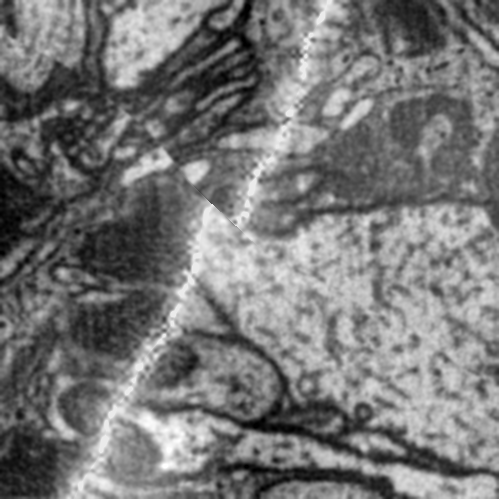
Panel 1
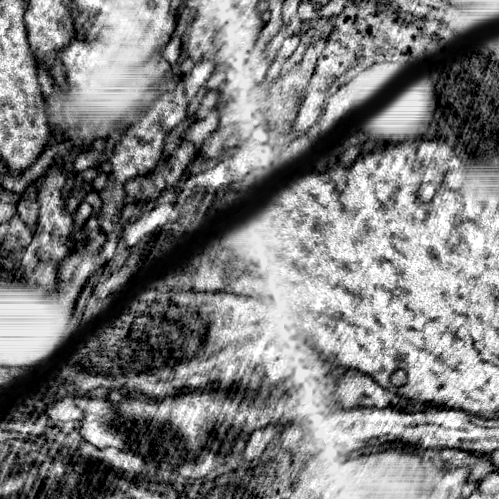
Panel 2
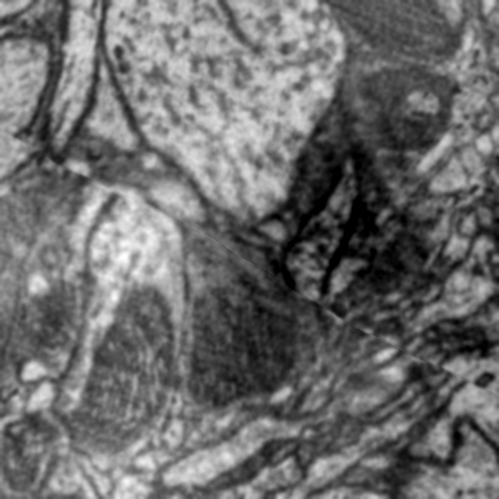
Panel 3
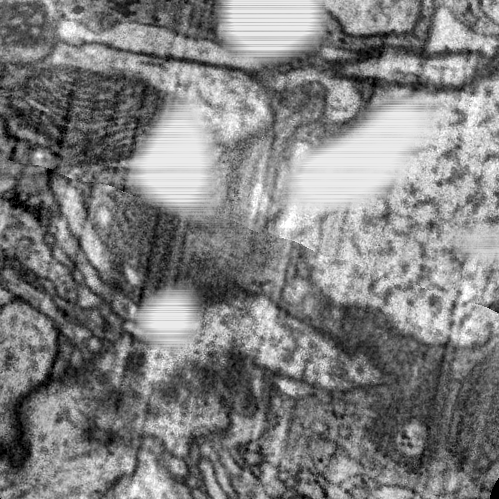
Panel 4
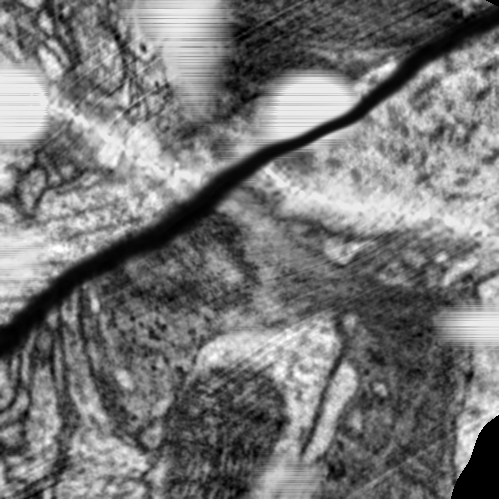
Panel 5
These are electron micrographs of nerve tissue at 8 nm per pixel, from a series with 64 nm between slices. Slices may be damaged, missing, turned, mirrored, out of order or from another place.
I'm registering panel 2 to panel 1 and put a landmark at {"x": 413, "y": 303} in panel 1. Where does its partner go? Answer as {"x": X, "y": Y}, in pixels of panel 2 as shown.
{"x": 400, "y": 253}

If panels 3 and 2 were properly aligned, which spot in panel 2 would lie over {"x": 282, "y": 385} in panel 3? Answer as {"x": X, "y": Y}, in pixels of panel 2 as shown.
{"x": 140, "y": 234}

